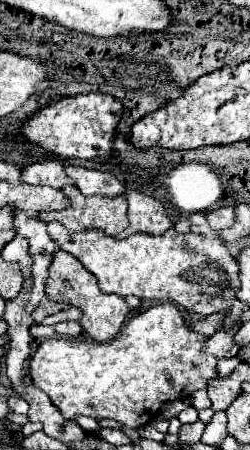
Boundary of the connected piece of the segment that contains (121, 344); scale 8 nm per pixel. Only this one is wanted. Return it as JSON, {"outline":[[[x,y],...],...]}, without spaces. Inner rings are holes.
{"outline":[[[162,302],[130,318],[124,324],[124,328],[116,334],[116,338],[108,342],[94,340],[70,342],[68,338],[52,338],[42,342],[36,354],[32,354],[28,360],[28,374],[32,378],[32,384],[44,390],[50,396],[52,404],[70,422],[74,422],[78,416],[90,416],[96,420],[112,418],[124,424],[126,428],[140,428],[152,422],[166,402],[190,398],[192,392],[208,388],[208,380],[216,376],[218,360],[202,352],[204,342],[206,338],[188,328],[180,310],[172,302]]]}

